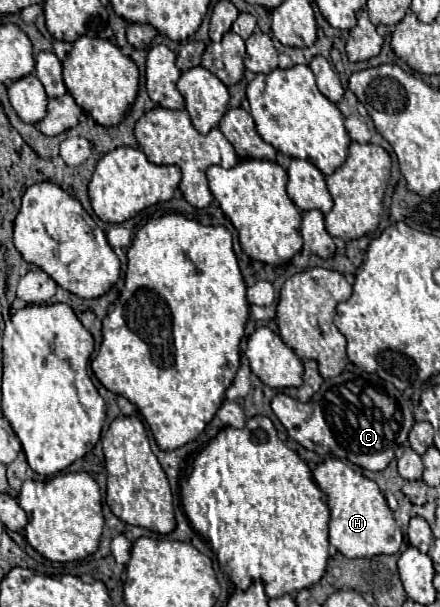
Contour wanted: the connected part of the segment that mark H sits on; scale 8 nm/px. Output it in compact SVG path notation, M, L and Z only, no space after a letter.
M326 459L314 469L314 479L328 497L330 517L329 542L346 557L374 557L398 553L402 545L402 531L392 517L392 511L380 493L378 485L354 471L340 459Z

